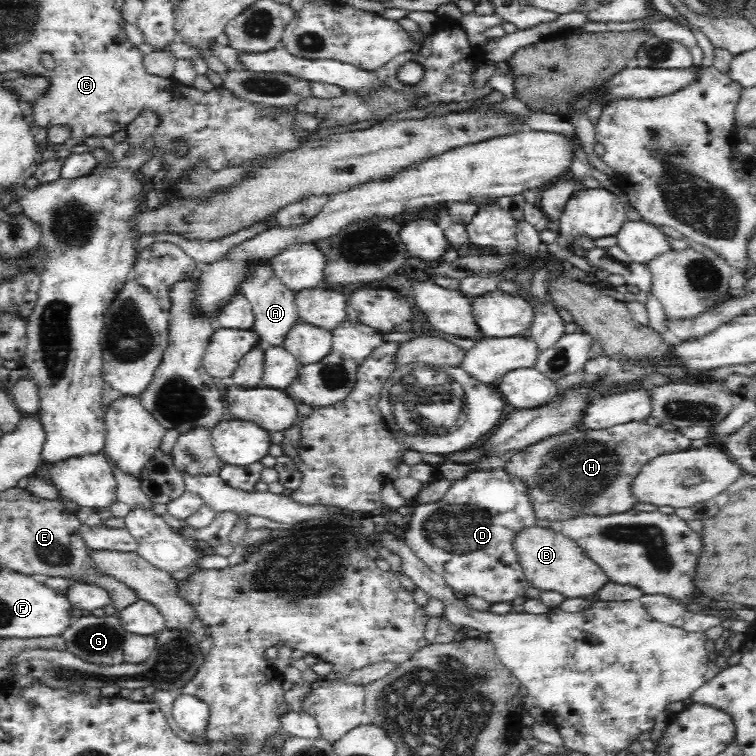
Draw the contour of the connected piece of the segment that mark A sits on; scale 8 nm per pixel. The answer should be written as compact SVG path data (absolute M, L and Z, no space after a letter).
M263 268L256 274L256 278L252 278L243 286L243 295L253 308L255 316L253 332L255 335L266 346L283 347L284 342L288 340L288 335L292 332L292 327L300 320L295 294L280 284L271 268Z

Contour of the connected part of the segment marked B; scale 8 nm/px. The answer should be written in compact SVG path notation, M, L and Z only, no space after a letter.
M551 528L524 529L518 538L519 563L523 566L531 586L541 591L554 591L564 598L586 598L597 593L609 580L601 566L598 566L576 543Z

